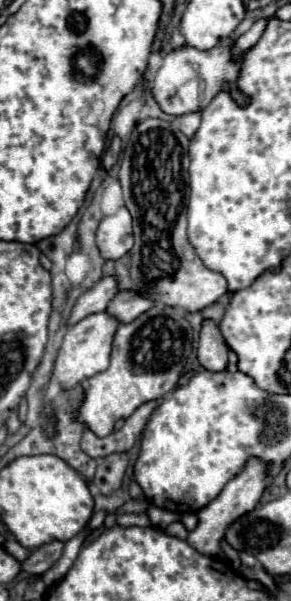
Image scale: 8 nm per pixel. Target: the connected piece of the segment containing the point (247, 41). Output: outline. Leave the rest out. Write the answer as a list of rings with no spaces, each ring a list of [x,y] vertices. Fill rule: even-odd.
[[[267,19],[255,21],[255,25],[253,25],[247,33],[243,33],[243,35],[233,43],[233,47],[231,47],[233,61],[237,61],[237,59],[243,55],[243,51],[251,49],[251,47],[259,41],[259,37],[261,37],[261,33],[263,33],[263,29],[265,29],[265,23],[267,23]]]

